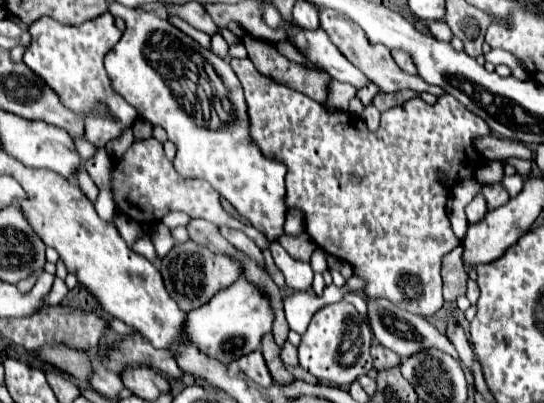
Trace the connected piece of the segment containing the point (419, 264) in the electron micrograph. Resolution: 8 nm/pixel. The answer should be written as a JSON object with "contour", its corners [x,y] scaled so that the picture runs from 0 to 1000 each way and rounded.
{"contour":[[[425,144],[425,169],[436,184],[447,223],[450,223],[450,248],[454,248],[454,283],[458,283],[458,337],[465,337],[469,357],[476,362],[476,372],[483,372],[483,382],[491,392],[506,392],[513,402],[520,402],[528,412],[528,437],[524,437],[524,457],[528,457],[528,481],[524,481],[524,511],[528,521],[553,521],[557,546],[561,546],[561,576],[579,596],[579,605],[586,615],[594,615],[601,630],[642,650],[649,665],[649,685],[664,690],[671,700],[671,734],[675,739],[708,739],[715,749],[722,749],[726,759],[752,769],[759,779],[770,784],[796,784],[811,759],[814,759],[814,734],[811,734],[811,645],[822,625],[829,625],[833,615],[844,610],[844,591],[833,581],[829,571],[829,551],[825,536],[818,526],[822,511],[822,467],[818,467],[818,442],[829,447],[833,457],[844,457],[847,447],[873,447],[873,412],[882,407],[884,387],[873,352],[881,337],[903,337],[899,313],[892,313],[888,293],[877,293],[877,283],[862,278],[855,263],[847,263],[847,253],[840,253],[840,243],[833,243],[829,233],[811,238],[796,263],[781,258],[770,238],[741,253],[737,263],[722,263],[708,278],[700,278],[700,308],[693,323],[678,323],[671,298],[660,288],[649,288],[645,278],[627,278],[627,273],[601,273],[597,263],[590,263],[586,253],[575,253],[572,243],[564,243],[561,233],[535,223],[528,213],[506,208],[498,194],[483,189],[480,179],[472,179],[472,169],[465,164],[465,154],[458,144],[436,149]]]}

